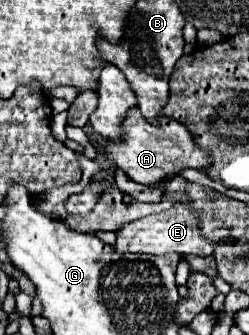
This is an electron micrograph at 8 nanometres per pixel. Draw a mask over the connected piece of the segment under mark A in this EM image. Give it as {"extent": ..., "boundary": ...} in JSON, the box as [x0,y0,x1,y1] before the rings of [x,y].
{"extent":[101,109,211,185],"boundary":[[[131,109],[123,123],[125,139],[103,143],[101,151],[111,161],[115,161],[115,165],[123,169],[133,181],[141,185],[161,185],[185,169],[203,169],[207,167],[207,163],[211,163],[211,159],[207,159],[207,155],[203,155],[203,151],[195,147],[195,141],[191,139],[183,123],[169,119],[169,117],[161,117],[159,123],[161,125],[151,125],[139,113],[139,109]]]}

